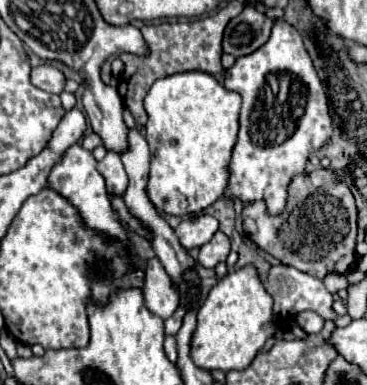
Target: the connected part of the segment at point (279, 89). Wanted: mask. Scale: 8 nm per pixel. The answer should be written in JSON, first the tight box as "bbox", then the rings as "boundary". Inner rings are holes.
{"bbox":[225,20,331,214],"boundary":[[[277,20],[267,44],[251,52],[251,56],[237,58],[233,68],[227,70],[225,88],[243,96],[241,128],[231,156],[231,178],[225,194],[243,202],[265,200],[269,212],[279,214],[285,208],[291,178],[303,174],[309,154],[331,138],[327,94],[299,32],[291,24]]]}

